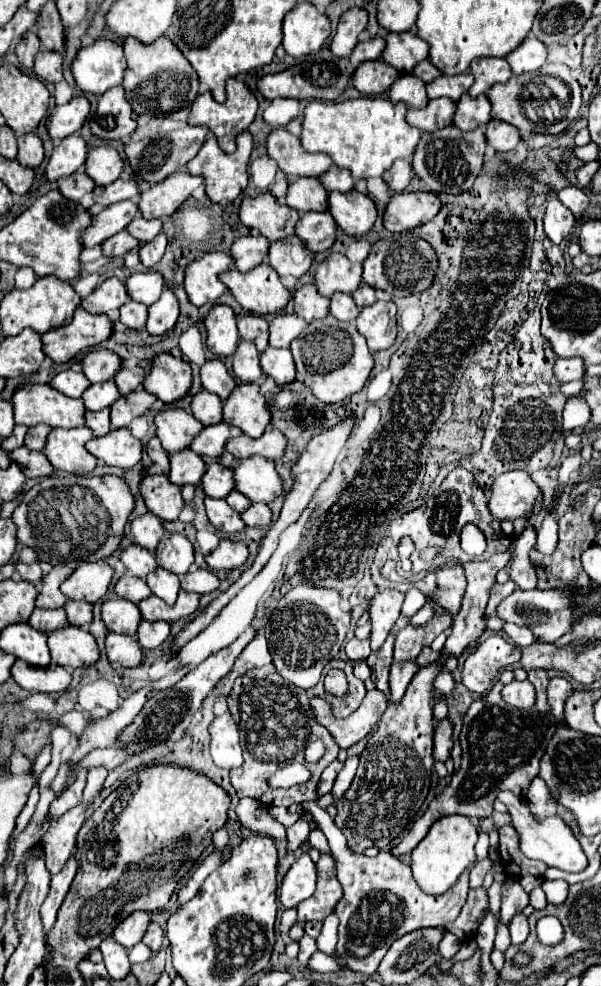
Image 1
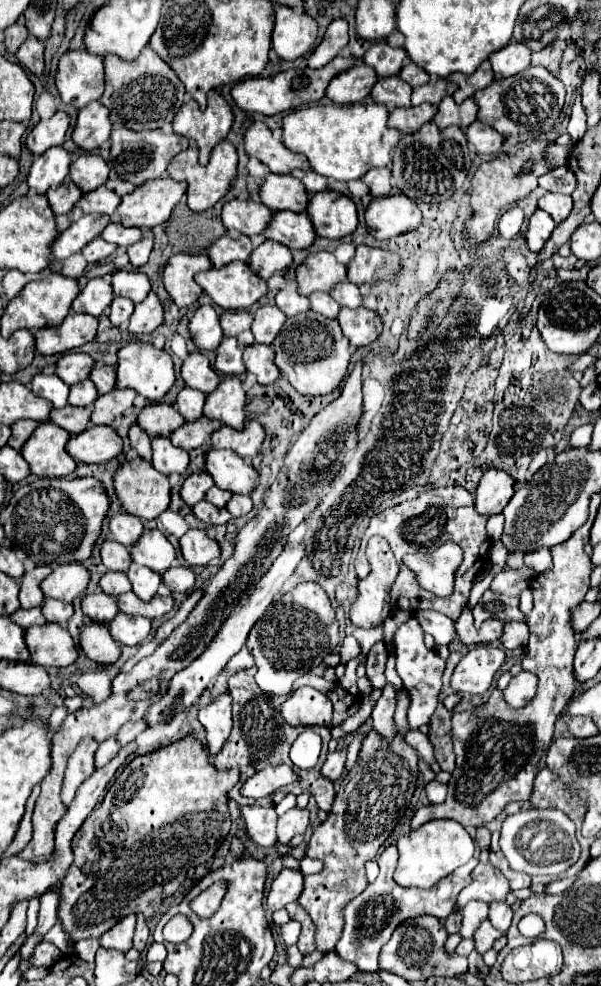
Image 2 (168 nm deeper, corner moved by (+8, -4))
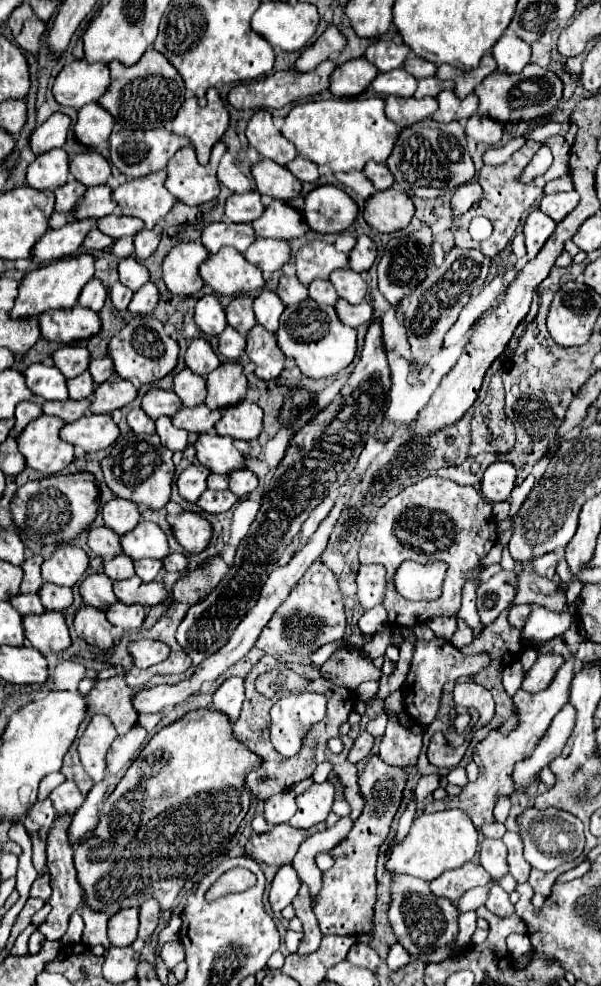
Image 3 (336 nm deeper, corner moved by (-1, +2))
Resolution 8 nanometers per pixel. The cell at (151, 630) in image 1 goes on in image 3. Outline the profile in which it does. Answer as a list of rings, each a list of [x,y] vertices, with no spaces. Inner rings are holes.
[[[117,601],[105,611],[105,615],[111,625],[125,629],[125,631],[133,631],[133,629],[139,629],[145,621],[145,607],[143,605],[123,605]]]

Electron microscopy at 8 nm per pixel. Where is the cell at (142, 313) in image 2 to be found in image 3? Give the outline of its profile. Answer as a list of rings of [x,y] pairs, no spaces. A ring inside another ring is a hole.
[[[149,281],[149,283],[145,283],[139,291],[133,293],[133,299],[131,299],[131,303],[129,303],[127,309],[129,309],[131,313],[151,313],[151,311],[155,309],[157,301],[159,301],[159,291],[157,291],[157,287]]]

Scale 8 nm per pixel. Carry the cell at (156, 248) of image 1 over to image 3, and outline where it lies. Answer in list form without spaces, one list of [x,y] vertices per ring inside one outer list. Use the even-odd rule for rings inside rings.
[[[161,223],[155,225],[153,229],[143,229],[135,235],[135,257],[137,259],[147,259],[149,255],[153,255],[153,251],[157,249],[159,241],[161,241]]]

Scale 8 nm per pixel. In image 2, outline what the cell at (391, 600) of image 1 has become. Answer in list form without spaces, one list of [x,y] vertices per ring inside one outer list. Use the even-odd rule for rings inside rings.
[[[372,537],[368,541],[366,557],[372,565],[372,573],[366,579],[360,579],[360,583],[358,583],[358,599],[354,601],[354,605],[350,609],[350,621],[356,627],[372,629],[372,627],[380,627],[392,611],[392,607],[390,607],[390,587],[392,587],[394,579],[398,577],[400,567],[398,567],[398,561],[394,559],[394,553],[392,553],[392,549],[390,549],[390,545],[384,537]]]

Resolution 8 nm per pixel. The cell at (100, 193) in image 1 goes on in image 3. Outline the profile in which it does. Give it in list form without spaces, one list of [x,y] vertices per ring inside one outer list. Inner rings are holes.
[[[107,185],[89,187],[75,207],[75,219],[101,219],[115,213],[115,201],[111,201],[111,189]]]

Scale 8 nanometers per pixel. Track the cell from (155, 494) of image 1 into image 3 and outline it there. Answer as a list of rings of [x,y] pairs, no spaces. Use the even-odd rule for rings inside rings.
[[[129,431],[125,437],[119,437],[107,451],[107,455],[99,461],[107,487],[123,499],[129,499],[147,509],[161,509],[169,501],[171,481],[173,481],[173,459],[171,451],[161,445],[155,433],[133,433]]]

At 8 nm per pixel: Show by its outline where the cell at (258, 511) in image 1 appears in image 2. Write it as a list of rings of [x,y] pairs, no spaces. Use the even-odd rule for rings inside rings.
[[[232,495],[230,507],[226,507],[226,509],[232,513],[234,519],[238,519],[238,517],[244,517],[252,511],[252,501],[246,495]]]

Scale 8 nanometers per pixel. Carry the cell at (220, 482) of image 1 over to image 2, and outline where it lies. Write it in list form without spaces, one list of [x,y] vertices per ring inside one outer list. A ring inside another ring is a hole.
[[[198,471],[198,473],[192,473],[192,475],[184,481],[180,495],[182,495],[182,499],[184,499],[188,505],[194,505],[194,503],[198,503],[198,501],[202,501],[202,499],[206,497],[206,493],[208,493],[210,487],[214,487],[212,475],[206,473],[206,471]]]

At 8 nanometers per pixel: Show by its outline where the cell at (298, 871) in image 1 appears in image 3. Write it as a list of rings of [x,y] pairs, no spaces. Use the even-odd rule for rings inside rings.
[[[283,865],[273,877],[271,889],[269,889],[269,903],[273,913],[281,913],[287,905],[291,905],[299,887],[301,887],[301,881],[295,869],[291,865]]]

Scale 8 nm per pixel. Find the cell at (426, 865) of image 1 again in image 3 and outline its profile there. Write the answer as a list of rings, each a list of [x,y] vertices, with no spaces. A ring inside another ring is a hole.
[[[445,809],[431,815],[421,815],[413,821],[409,835],[401,841],[401,845],[395,847],[387,869],[407,873],[425,881],[433,881],[445,871],[457,869],[463,863],[471,861],[477,853],[477,829],[473,827],[471,819],[461,809]]]

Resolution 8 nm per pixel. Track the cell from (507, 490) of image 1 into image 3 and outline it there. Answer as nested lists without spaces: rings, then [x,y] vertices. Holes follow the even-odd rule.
[[[495,461],[485,469],[481,479],[481,495],[491,501],[505,501],[515,487],[515,469],[507,461]]]

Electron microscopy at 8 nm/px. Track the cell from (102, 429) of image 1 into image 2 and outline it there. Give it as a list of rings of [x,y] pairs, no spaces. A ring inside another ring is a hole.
[[[66,405],[62,409],[56,409],[52,415],[52,421],[60,427],[64,427],[66,431],[70,431],[72,435],[78,435],[82,431],[86,431],[90,427],[90,415],[94,411],[94,405],[88,407],[72,407]]]

